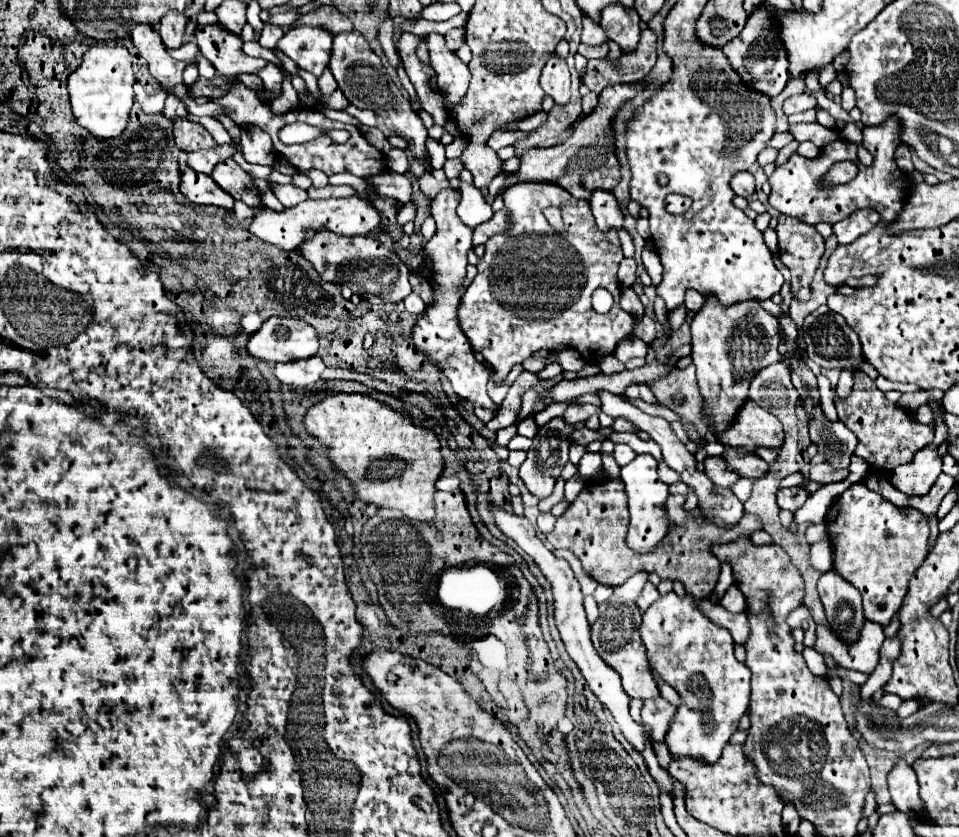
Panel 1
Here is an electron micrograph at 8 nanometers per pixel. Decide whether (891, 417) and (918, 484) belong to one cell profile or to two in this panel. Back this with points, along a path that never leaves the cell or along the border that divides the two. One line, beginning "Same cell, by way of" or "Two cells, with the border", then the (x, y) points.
Two cells, with the border (887, 476), (896, 467), (911, 463), (914, 455), (919, 450), (923, 450), (924, 447), (929, 446), (935, 440)

